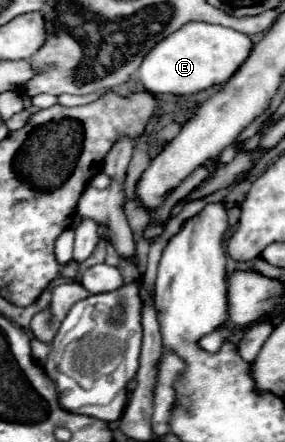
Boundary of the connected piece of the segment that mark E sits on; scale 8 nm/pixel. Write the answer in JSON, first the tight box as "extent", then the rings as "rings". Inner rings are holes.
{"extent":[139,23,251,95],"rings":[[[187,23],[179,31],[159,41],[139,67],[139,79],[149,93],[171,93],[171,95],[193,95],[213,85],[225,83],[239,65],[251,53],[251,39],[223,25],[211,23]]]}

